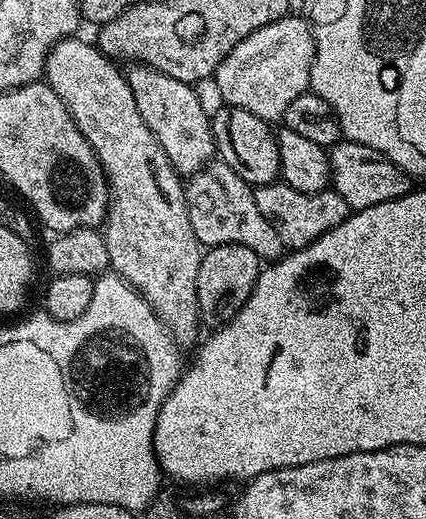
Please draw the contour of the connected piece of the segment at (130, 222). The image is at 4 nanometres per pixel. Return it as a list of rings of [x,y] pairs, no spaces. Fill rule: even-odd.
[[[73,36],[58,43],[48,53],[43,77],[58,100],[68,106],[72,119],[95,152],[100,167],[104,169],[104,177],[108,180],[110,201],[108,216],[102,223],[102,233],[109,267],[148,301],[150,308],[181,347],[191,347],[197,341],[196,333],[202,330],[196,295],[202,243],[194,236],[194,228],[190,228],[190,212],[184,199],[185,183],[170,164],[154,132],[146,128],[146,120],[142,120],[142,112],[138,112],[138,104],[134,104],[134,92],[130,92],[127,77],[116,67],[119,65],[104,55],[99,46],[88,42],[83,42],[80,36]]]

